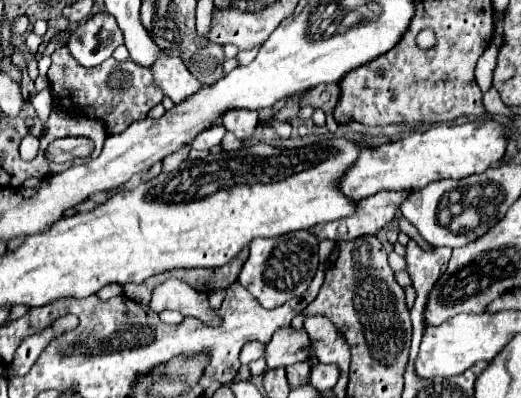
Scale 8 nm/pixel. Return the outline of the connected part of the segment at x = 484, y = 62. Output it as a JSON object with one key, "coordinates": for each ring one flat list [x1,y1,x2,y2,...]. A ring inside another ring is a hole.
{"coordinates":[[492,42,476,64,476,82,482,92,488,92,492,86,492,70,496,66,496,56,498,56,498,46],[486,52,490,52,490,54,486,54]]}

